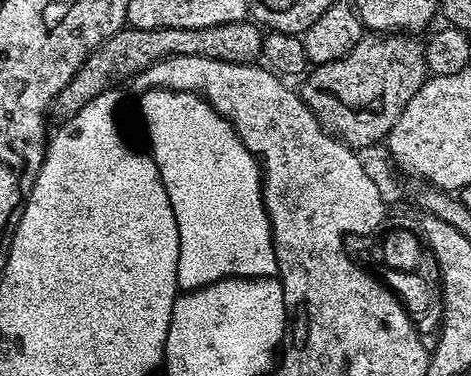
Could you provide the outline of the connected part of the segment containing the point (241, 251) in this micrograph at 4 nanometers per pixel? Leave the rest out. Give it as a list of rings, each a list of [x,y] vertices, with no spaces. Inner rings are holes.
[[[158,88],[145,90],[141,98],[141,118],[145,121],[145,130],[149,133],[149,146],[151,157],[161,177],[163,188],[171,200],[171,208],[175,212],[175,220],[179,228],[179,272],[177,284],[182,291],[188,292],[203,289],[203,287],[215,284],[224,278],[271,278],[277,274],[277,257],[275,256],[275,244],[273,243],[273,229],[269,212],[265,207],[265,191],[263,189],[263,171],[261,163],[249,149],[243,145],[241,138],[233,129],[228,119],[214,108],[210,102],[206,102],[202,95],[188,90],[171,90]]]

